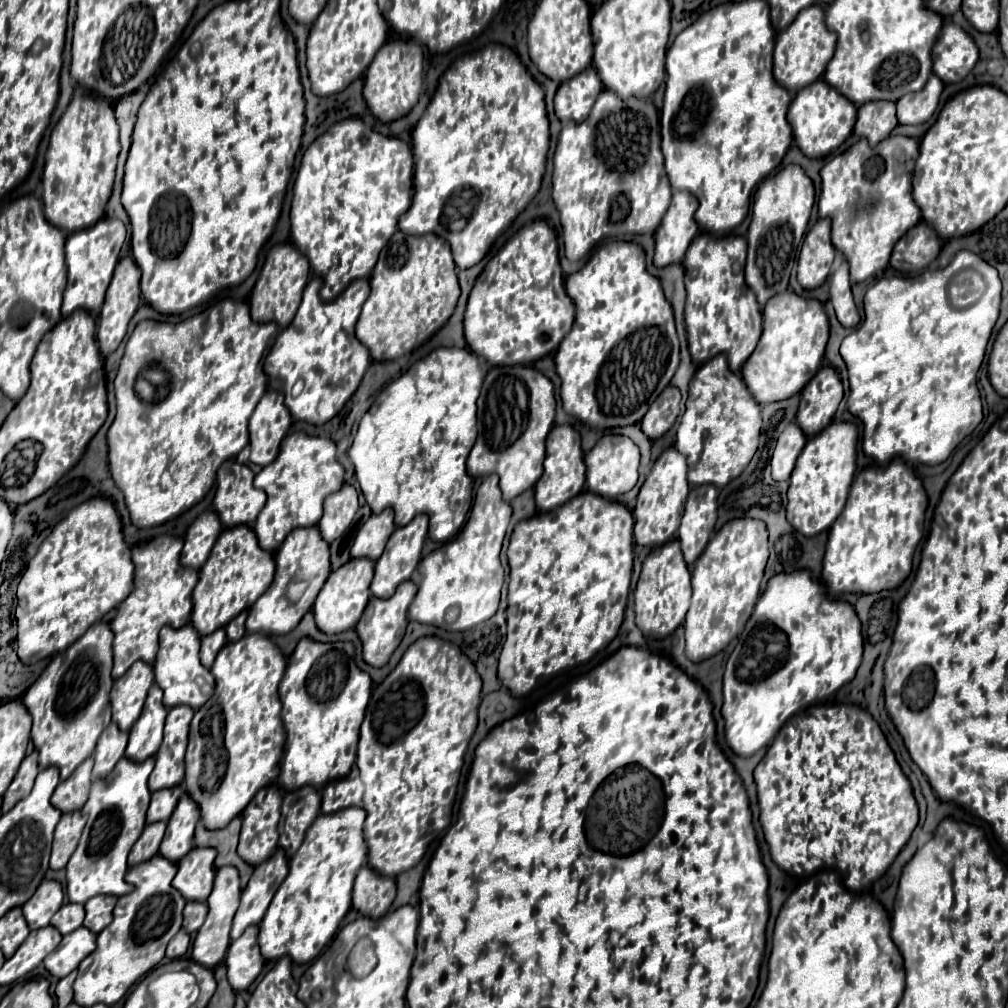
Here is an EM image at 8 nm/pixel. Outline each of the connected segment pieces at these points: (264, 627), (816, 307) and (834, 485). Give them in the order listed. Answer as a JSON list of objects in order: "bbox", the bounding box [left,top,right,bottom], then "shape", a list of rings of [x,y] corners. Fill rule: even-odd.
[{"bbox":[247,528,331,634],"shape":[[[295,528],[281,548],[275,552],[277,572],[275,580],[267,588],[267,592],[251,606],[247,616],[247,632],[249,634],[287,634],[291,632],[299,620],[313,606],[315,596],[325,584],[331,566],[329,566],[329,544],[321,538],[319,528]]]},{"bbox":[741,290,829,404],"shape":[[[785,290],[785,292],[775,294],[773,298],[769,298],[769,302],[763,308],[763,334],[761,334],[761,340],[759,340],[755,352],[749,356],[749,360],[741,368],[741,376],[743,376],[749,392],[753,394],[753,398],[759,404],[769,404],[769,402],[777,402],[777,400],[787,400],[793,394],[801,392],[803,386],[813,378],[813,374],[821,366],[827,338],[829,338],[829,320],[827,320],[823,304],[819,300],[801,298],[791,290]]]},{"bbox":[787,422,859,536],"shape":[[[831,422],[821,434],[813,436],[797,458],[795,470],[791,474],[791,484],[787,492],[787,520],[789,524],[805,534],[815,536],[829,528],[841,514],[847,492],[856,472],[856,450],[859,441],[858,429],[851,422]]]}]

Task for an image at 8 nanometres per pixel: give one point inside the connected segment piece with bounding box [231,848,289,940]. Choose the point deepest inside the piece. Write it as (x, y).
(257, 896)

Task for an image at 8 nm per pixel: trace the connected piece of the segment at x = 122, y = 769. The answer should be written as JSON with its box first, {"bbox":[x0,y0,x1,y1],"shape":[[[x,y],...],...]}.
{"bbox":[67,758,153,904],"shape":[[[121,758],[121,762],[117,762],[113,774],[105,782],[93,782],[89,800],[81,808],[81,812],[87,814],[87,824],[83,828],[77,850],[67,862],[69,902],[85,904],[97,894],[123,896],[133,890],[125,882],[127,854],[135,840],[141,836],[141,830],[145,828],[145,812],[151,796],[147,788],[147,778],[153,766],[153,758],[147,758],[145,762],[131,762],[127,758]]]}

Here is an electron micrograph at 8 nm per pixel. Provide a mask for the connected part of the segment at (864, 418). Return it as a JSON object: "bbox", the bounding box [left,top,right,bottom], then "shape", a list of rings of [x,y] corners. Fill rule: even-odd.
{"bbox":[841,250,1001,466],"shape":[[[965,250],[957,252],[947,268],[927,269],[913,278],[883,278],[865,294],[865,322],[855,328],[841,342],[841,356],[849,372],[849,400],[847,408],[863,422],[863,452],[881,464],[903,456],[911,462],[929,466],[941,464],[949,458],[955,446],[971,434],[983,418],[983,406],[977,390],[977,372],[985,356],[991,330],[999,316],[1001,280],[993,266],[977,254]],[[973,268],[987,284],[979,302],[955,310],[947,300],[947,284],[959,270]]]}

